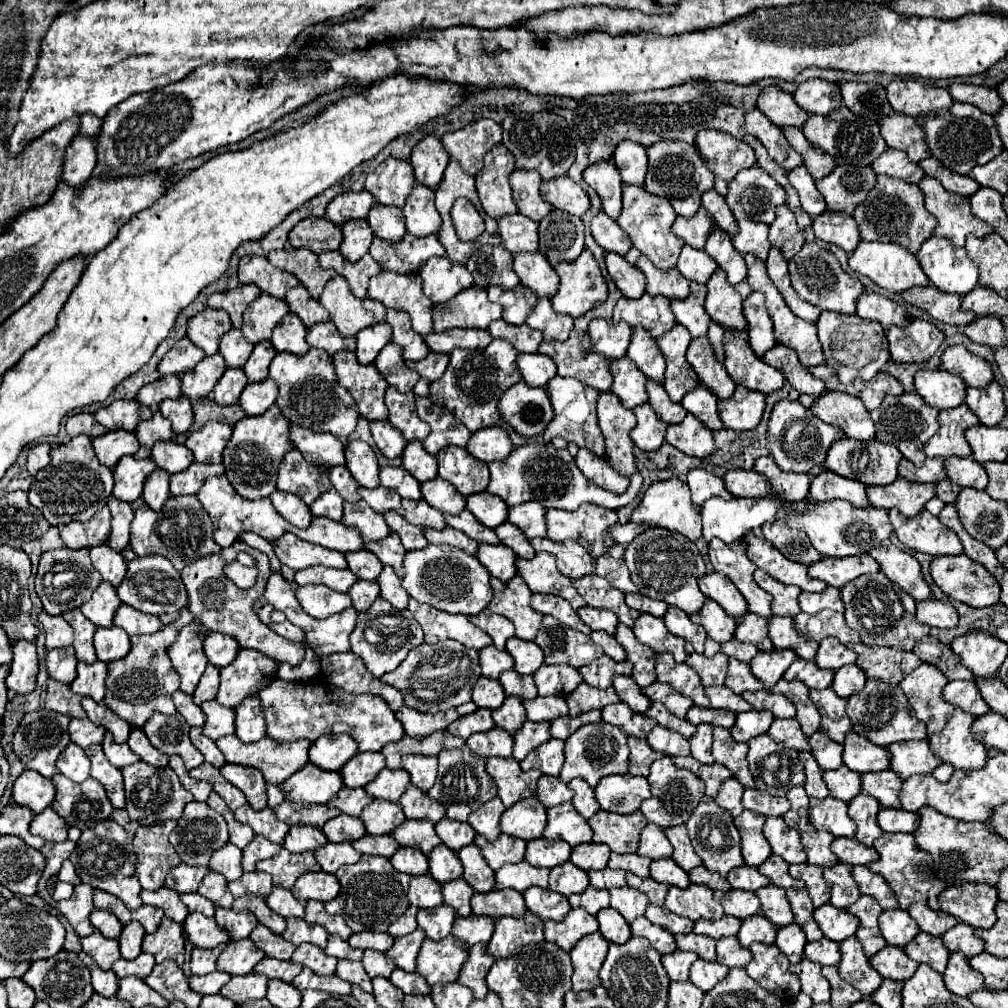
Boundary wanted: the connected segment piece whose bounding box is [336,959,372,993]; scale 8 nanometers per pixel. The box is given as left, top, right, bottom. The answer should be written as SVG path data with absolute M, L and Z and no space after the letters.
M340 959L338 961L338 967L336 967L336 975L340 975L342 979L346 979L346 981L350 981L352 985L358 985L358 987L362 987L364 991L372 991L372 979L368 977L368 973L364 971L364 967L362 967L362 963L356 963L356 961L344 961L344 959Z

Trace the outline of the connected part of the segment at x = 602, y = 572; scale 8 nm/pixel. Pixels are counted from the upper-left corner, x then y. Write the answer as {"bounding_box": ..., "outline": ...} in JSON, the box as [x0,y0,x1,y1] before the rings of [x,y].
{"bounding_box":[596,545,638,593],"outline":[[[624,545],[610,547],[600,559],[596,559],[596,575],[604,577],[612,587],[622,593],[636,593],[638,587],[632,583],[626,561],[624,561]]]}

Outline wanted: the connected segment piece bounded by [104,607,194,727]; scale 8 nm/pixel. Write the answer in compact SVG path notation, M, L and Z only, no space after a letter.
M184 607L182 615L176 623L166 625L158 633L152 633L152 635L130 637L130 643L132 643L130 653L108 665L104 703L108 703L108 707L118 717L126 719L134 727L142 727L154 711L160 711L164 715L172 715L176 711L176 707L172 703L172 693L178 689L178 675L170 665L166 649L168 649L168 643L172 643L176 639L178 631L192 621L194 621L192 613Z

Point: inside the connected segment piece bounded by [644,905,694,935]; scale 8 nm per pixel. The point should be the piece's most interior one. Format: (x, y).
(661, 916)

